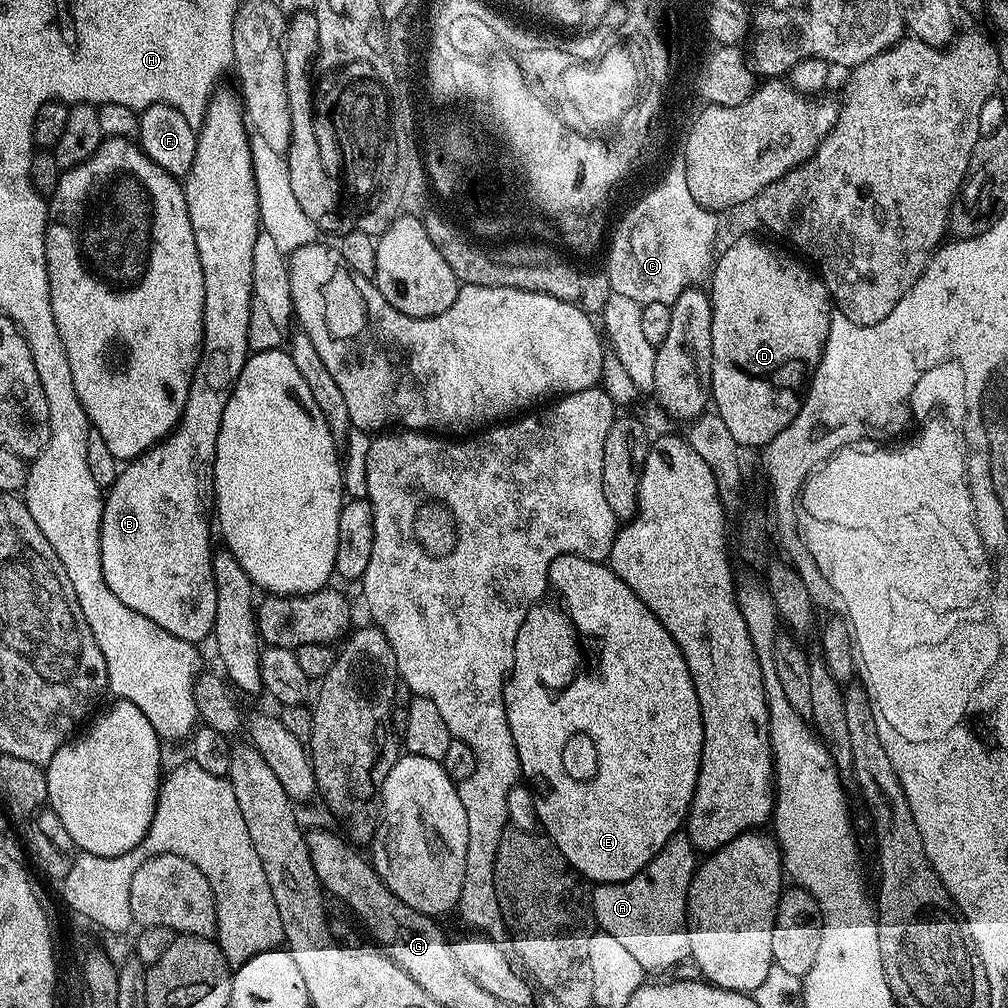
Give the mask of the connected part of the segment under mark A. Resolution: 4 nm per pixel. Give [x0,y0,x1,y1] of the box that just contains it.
[591,834,698,973]

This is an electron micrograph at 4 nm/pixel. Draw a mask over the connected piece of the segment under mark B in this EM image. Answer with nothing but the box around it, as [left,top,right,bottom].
[100,91,262,645]

